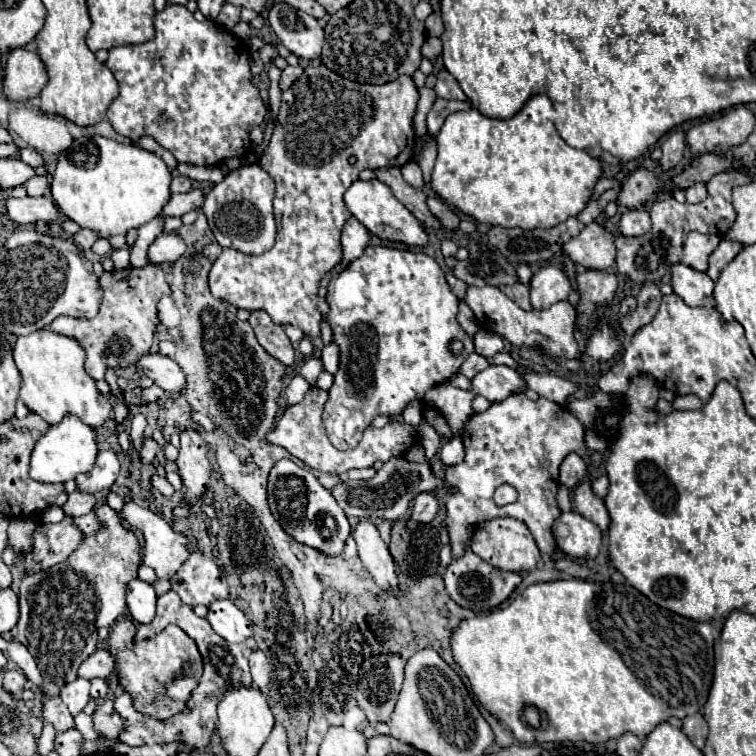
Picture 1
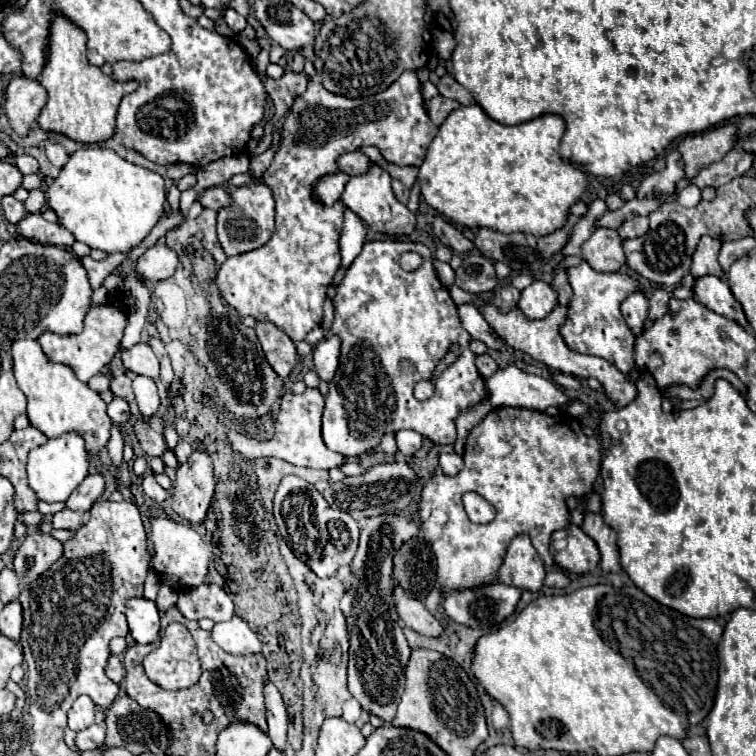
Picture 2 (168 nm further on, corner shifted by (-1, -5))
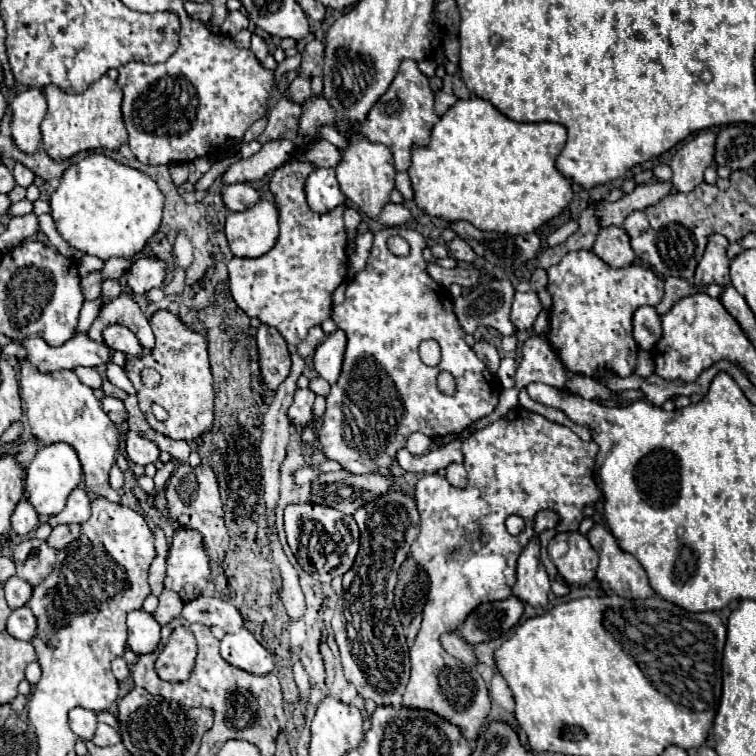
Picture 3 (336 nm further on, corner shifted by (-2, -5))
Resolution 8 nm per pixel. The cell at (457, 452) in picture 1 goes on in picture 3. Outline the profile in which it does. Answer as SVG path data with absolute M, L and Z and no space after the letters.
M450 464L446 468L446 478L450 480L450 484L458 486L458 488L464 488L466 486L466 470L462 464Z

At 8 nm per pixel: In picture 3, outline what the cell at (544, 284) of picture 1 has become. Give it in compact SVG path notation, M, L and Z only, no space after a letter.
M516 292L514 296L514 302L512 302L512 312L510 312L510 320L512 324L516 326L516 330L524 332L524 330L530 330L534 320L538 318L542 306L540 306L540 300L536 296L536 292Z

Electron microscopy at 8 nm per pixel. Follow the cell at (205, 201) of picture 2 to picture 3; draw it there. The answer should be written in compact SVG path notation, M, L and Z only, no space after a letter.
M248 182L226 186L222 196L224 196L226 208L230 208L234 212L244 212L244 210L252 208L256 202L260 202L260 198L262 198L260 192Z

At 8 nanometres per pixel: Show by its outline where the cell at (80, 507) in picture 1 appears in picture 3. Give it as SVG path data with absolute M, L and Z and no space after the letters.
M70 524L70 526L56 526L52 528L52 534L48 536L48 546L54 550L64 550L70 542L74 542L80 534L80 526L78 524Z

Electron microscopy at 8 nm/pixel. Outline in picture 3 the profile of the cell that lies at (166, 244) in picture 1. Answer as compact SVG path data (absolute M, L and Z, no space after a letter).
M154 256L136 258L126 276L128 276L128 288L132 290L132 294L144 296L152 288L162 286L162 282L164 282L164 262L154 258Z

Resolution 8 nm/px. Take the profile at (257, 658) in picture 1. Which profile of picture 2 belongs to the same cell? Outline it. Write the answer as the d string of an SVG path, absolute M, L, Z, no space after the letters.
M267 680L263 686L265 692L265 708L267 708L267 724L269 724L269 738L273 740L273 746L279 750L285 750L285 742L287 742L287 710L285 704L281 700L281 694L277 690L277 686Z

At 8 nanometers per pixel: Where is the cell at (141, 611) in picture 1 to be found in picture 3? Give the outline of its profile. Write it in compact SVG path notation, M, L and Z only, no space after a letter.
M134 610L128 616L128 648L134 654L148 654L158 648L160 626L154 616L144 610Z

